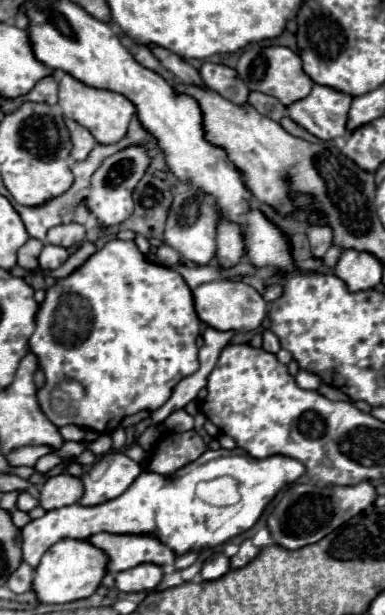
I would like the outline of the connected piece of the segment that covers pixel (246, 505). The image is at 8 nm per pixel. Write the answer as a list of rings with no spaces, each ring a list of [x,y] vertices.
[[[241,448],[205,450],[199,460],[185,464],[171,476],[159,476],[157,472],[143,470],[121,496],[109,502],[97,506],[71,504],[49,510],[43,518],[31,520],[21,530],[23,560],[35,568],[41,556],[55,542],[63,538],[85,540],[97,532],[155,534],[155,538],[163,540],[163,544],[167,544],[175,556],[185,552],[199,552],[201,548],[215,548],[249,530],[259,520],[265,506],[275,498],[275,494],[287,484],[293,484],[303,472],[305,466],[299,460],[287,456],[269,456],[257,460]]]

